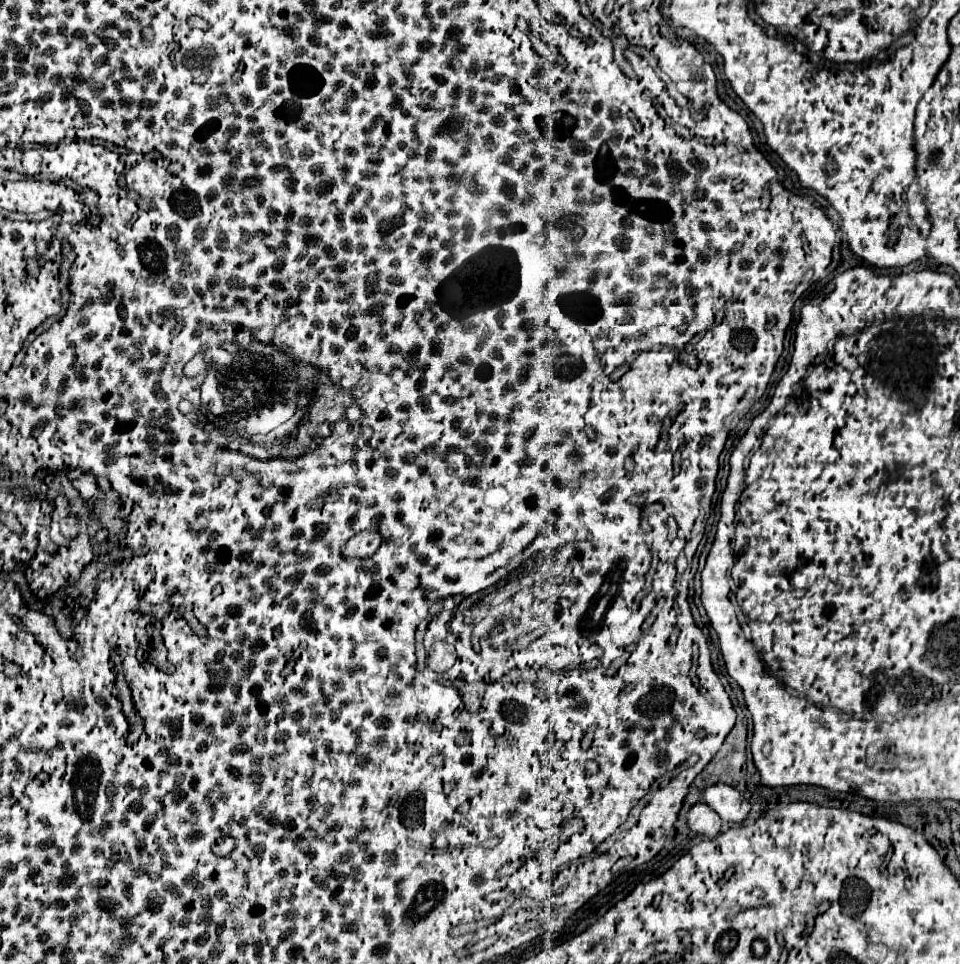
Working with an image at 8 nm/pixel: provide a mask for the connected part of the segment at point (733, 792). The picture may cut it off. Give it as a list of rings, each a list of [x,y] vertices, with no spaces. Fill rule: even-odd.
[[[714,784],[704,790],[704,802],[718,812],[726,824],[740,824],[750,812],[750,802],[732,786]]]

